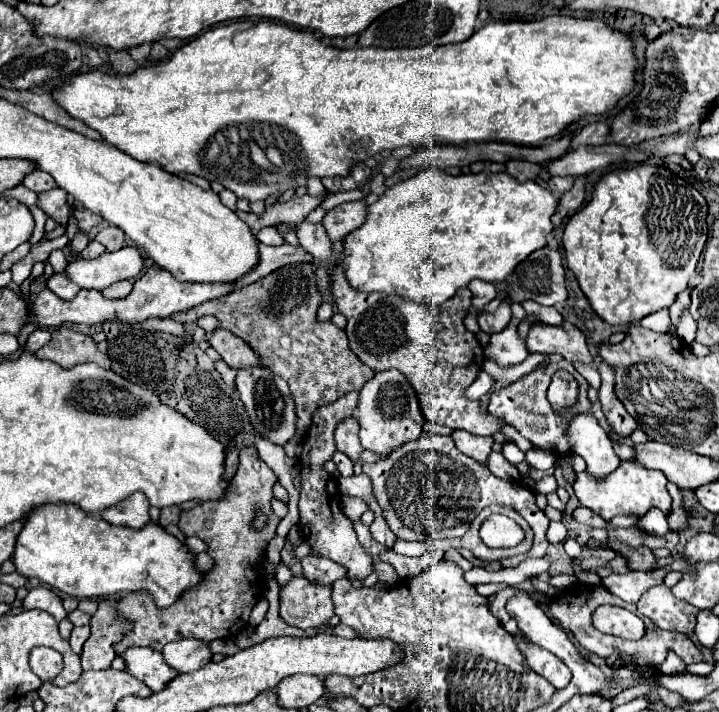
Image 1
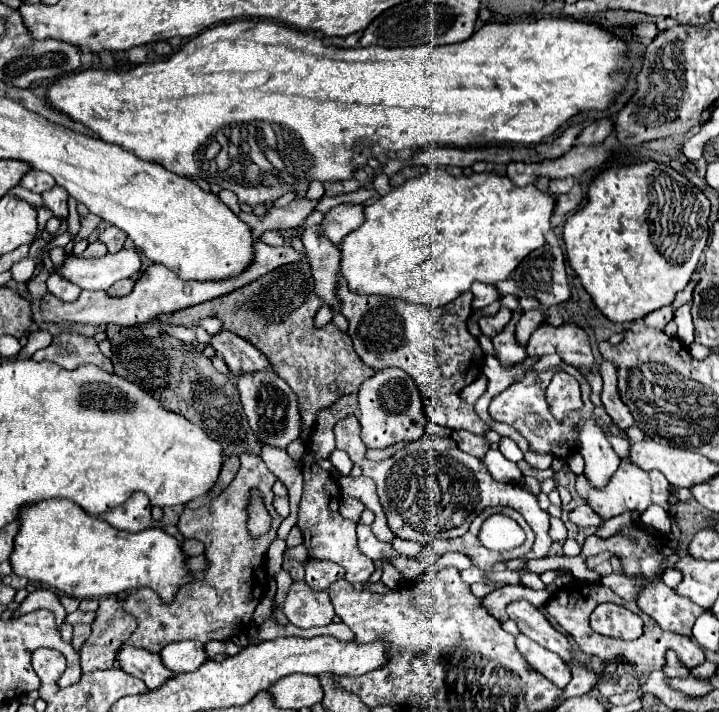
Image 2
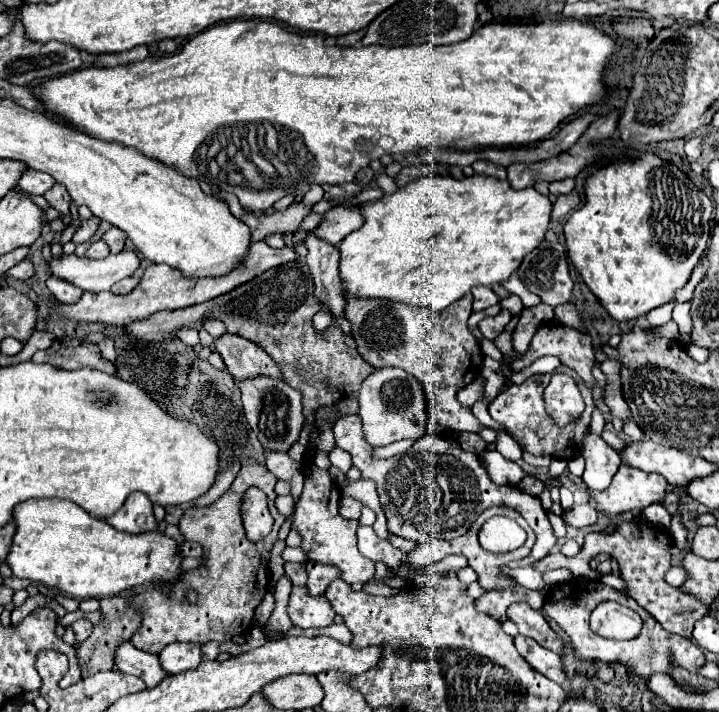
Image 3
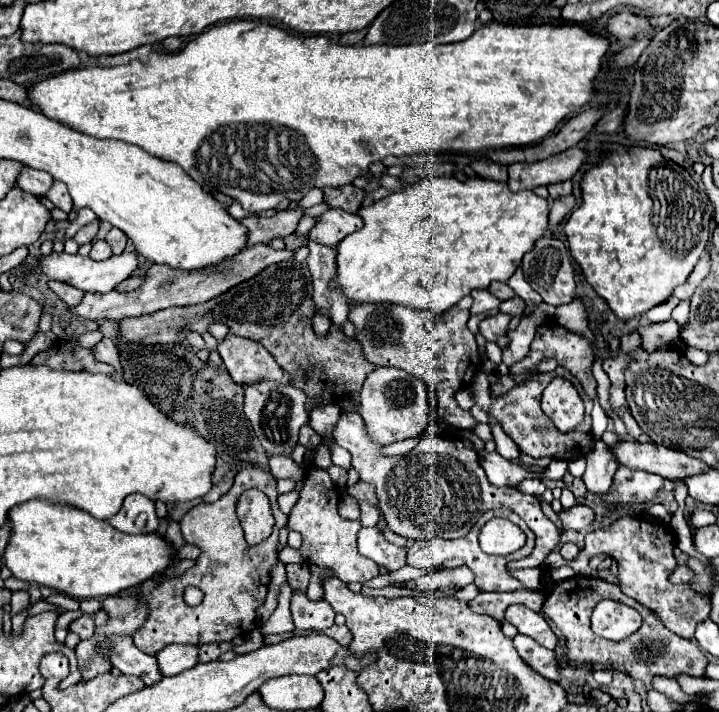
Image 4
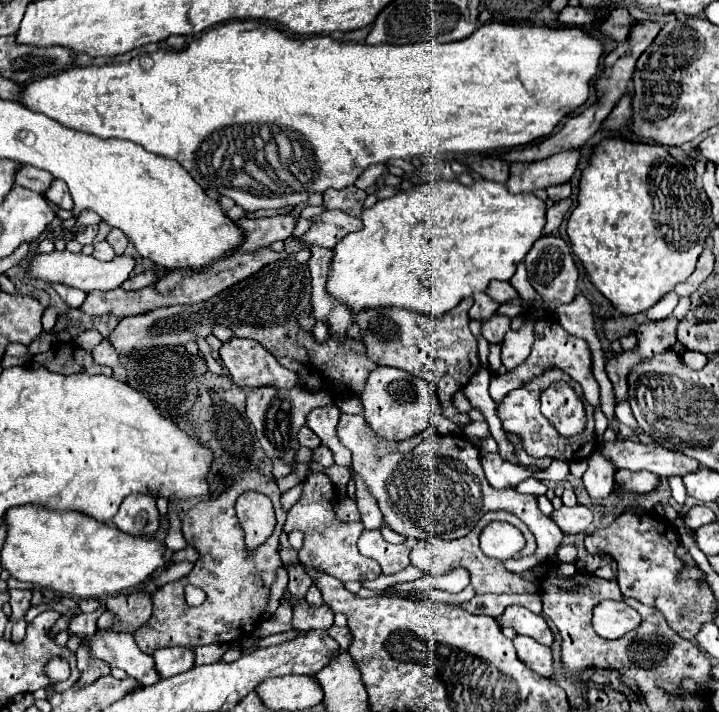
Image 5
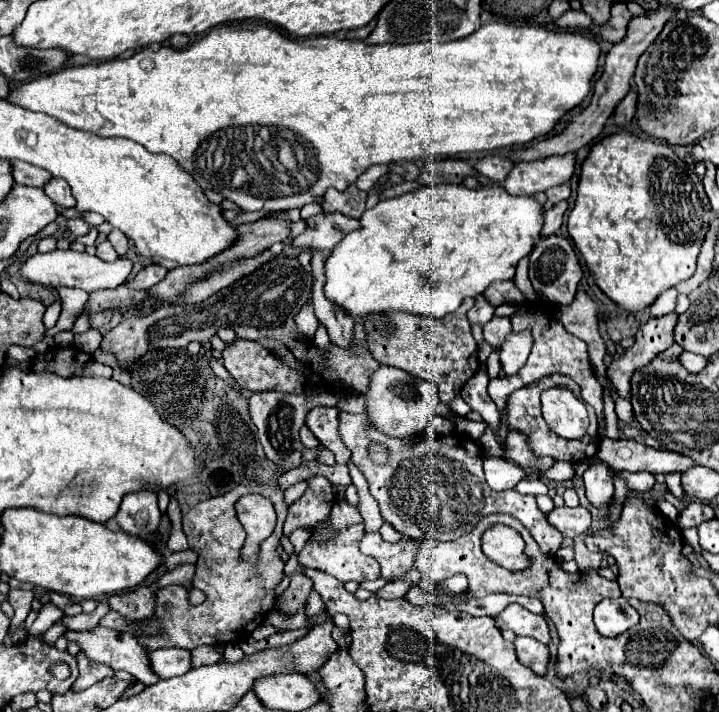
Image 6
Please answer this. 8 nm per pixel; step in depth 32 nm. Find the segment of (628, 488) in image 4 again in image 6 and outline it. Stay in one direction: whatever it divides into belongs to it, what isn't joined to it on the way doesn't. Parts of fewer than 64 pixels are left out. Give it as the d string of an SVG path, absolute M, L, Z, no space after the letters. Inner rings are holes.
M624 472L624 478L628 480L628 488L634 492L648 492L654 486L654 476L648 472L636 472L636 474Z

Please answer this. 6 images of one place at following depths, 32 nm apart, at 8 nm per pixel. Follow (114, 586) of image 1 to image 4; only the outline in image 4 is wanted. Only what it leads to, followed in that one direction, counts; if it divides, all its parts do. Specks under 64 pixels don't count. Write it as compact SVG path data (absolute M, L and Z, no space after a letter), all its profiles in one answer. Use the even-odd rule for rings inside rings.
M30 500L12 508L8 522L12 532L2 554L4 566L18 580L46 586L76 600L114 596L146 582L172 564L172 548L156 534L124 534L78 508L60 508L44 504L44 500Z

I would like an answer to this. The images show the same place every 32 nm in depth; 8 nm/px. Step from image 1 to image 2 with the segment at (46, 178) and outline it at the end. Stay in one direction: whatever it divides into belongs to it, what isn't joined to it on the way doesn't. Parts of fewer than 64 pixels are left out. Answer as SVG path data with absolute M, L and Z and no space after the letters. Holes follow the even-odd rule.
M28 170L24 174L24 178L20 180L20 186L30 190L30 192L36 192L36 194L42 194L46 190L50 190L54 186L54 178L50 174L44 174L40 170Z

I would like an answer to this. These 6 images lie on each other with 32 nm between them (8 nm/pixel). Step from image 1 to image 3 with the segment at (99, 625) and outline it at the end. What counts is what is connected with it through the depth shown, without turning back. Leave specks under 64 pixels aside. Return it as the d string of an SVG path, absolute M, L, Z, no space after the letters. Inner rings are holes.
M114 596L114 598L102 598L100 600L100 610L104 614L104 620L94 626L92 636L86 642L80 642L76 648L78 654L78 664L82 670L82 676L92 676L96 672L106 672L112 670L112 648L116 648L116 644L124 638L130 638L138 626L142 624L142 616L138 610L132 608L132 600L130 598L122 598L122 596Z

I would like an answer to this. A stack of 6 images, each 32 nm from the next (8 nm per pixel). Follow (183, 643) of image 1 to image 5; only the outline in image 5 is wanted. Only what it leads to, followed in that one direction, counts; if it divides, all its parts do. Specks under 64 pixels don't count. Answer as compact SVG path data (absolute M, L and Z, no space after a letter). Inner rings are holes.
M180 646L156 650L154 664L156 664L156 672L160 674L160 678L178 676L182 672L188 672L194 666L194 650L180 648Z

